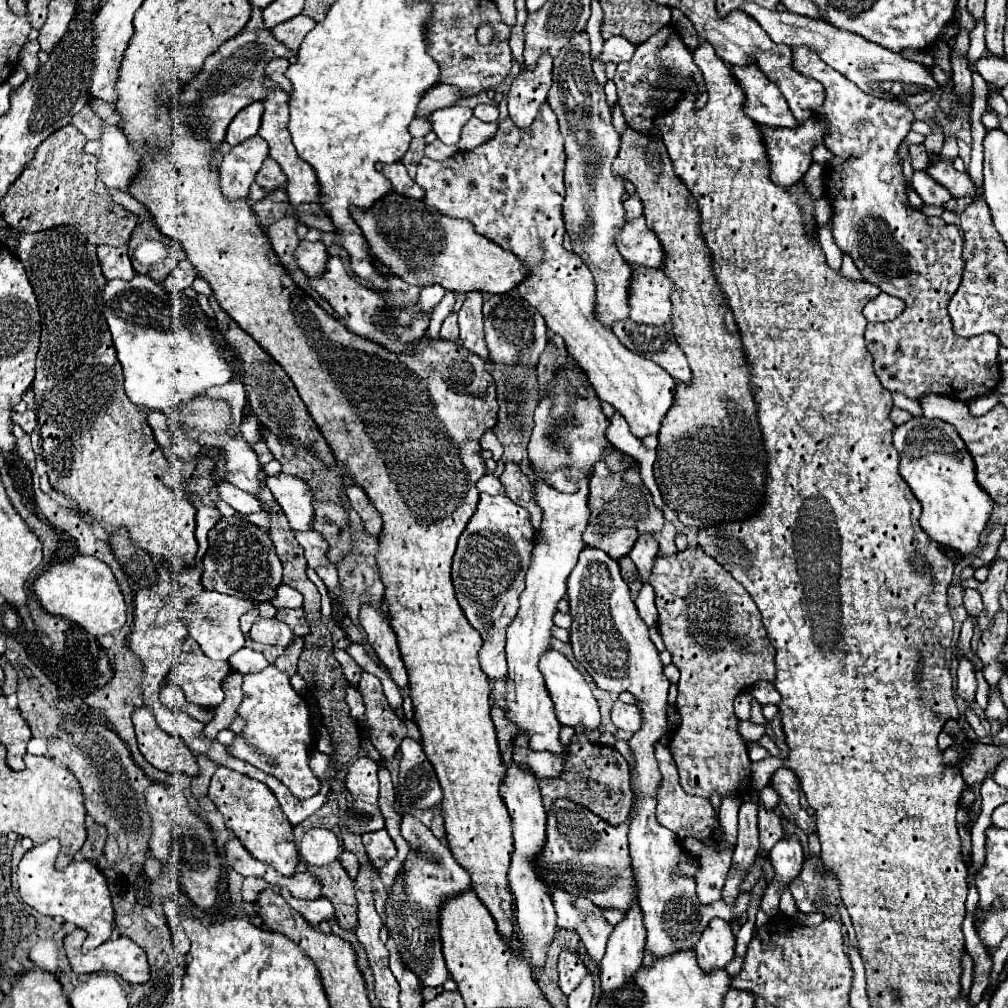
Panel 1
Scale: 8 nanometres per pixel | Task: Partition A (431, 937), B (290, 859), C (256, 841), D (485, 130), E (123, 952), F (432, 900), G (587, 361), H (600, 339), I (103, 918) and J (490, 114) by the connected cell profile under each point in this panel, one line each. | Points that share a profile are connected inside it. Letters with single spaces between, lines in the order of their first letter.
A F
B C
D
E
G H
I
J

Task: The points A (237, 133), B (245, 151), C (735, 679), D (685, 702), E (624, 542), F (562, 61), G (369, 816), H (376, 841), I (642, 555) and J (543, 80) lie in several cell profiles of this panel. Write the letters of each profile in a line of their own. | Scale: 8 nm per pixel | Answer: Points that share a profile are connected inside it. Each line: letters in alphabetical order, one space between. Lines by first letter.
A
B
C D
E
F
G
H
I
J

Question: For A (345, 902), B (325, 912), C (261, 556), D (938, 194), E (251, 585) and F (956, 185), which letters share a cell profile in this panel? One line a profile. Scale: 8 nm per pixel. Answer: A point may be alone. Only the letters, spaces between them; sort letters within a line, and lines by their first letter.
A
B
C E
D
F

